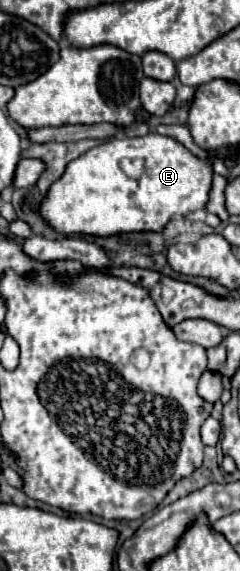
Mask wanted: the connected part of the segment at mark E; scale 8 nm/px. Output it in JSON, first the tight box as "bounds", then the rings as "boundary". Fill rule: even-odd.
{"bounds":[39,132,211,236],"boundary":[[[157,132],[133,138],[121,136],[69,162],[65,174],[49,188],[39,212],[61,234],[113,236],[143,230],[161,232],[171,216],[189,214],[207,206],[211,180],[211,162],[193,156],[171,136]],[[123,158],[145,158],[147,168],[143,176],[137,180],[127,178],[119,168]]]}

